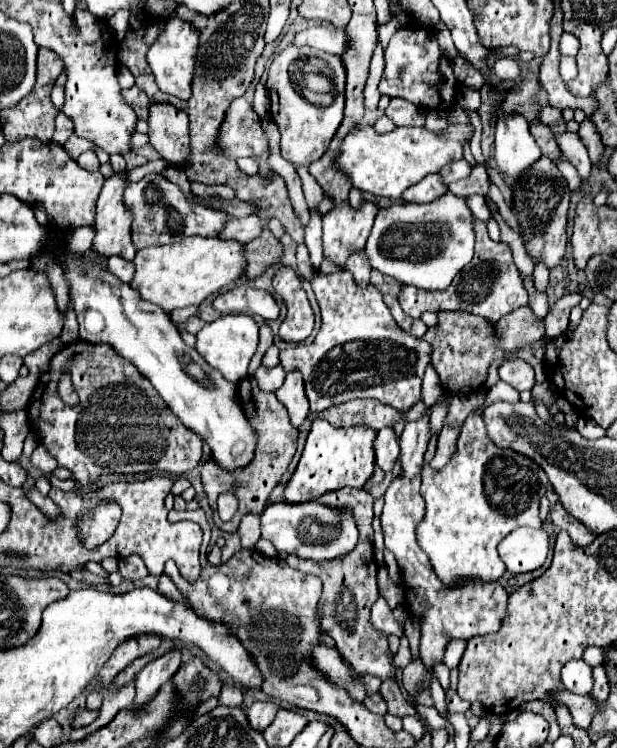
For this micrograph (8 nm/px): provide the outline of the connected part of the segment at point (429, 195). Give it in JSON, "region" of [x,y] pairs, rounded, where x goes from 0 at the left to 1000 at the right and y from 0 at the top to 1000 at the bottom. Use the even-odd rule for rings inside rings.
{"region":[[[699,233],[699,235],[689,235],[682,243],[676,243],[673,249],[660,251],[653,257],[650,267],[663,270],[663,273],[689,273],[689,270],[712,265],[718,257],[721,257],[721,249],[718,249],[715,238],[708,233]]]}

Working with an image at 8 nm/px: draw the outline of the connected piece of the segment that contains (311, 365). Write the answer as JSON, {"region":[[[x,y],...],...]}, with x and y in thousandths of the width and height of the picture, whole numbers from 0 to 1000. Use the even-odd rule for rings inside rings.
{"region":[[[494,326],[480,334],[481,360],[511,388],[520,412],[520,439],[501,463],[455,468],[452,484],[462,497],[485,495],[504,551],[524,551],[575,532],[611,532],[656,553],[682,535],[682,508],[699,484],[699,460],[653,444],[624,409],[608,382],[582,385],[562,361],[520,366],[504,361]]]}

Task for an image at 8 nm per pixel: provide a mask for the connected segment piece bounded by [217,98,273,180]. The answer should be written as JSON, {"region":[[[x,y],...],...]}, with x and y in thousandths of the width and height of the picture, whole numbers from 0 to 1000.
{"region":[[[384,131],[374,136],[368,158],[361,160],[355,174],[352,195],[361,209],[381,211],[381,206],[387,206],[420,214],[420,233],[429,241],[442,238],[442,225],[433,217],[436,211],[433,182],[423,171],[420,152],[397,131]]]}

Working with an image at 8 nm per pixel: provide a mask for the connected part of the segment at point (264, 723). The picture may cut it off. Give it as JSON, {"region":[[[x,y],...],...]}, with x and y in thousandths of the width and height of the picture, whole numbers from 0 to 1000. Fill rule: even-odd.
{"region":[[[429,936],[429,939],[413,939],[410,944],[397,947],[397,952],[400,952],[400,963],[404,963],[407,973],[426,979],[442,965],[446,955],[452,952],[452,944]]]}

